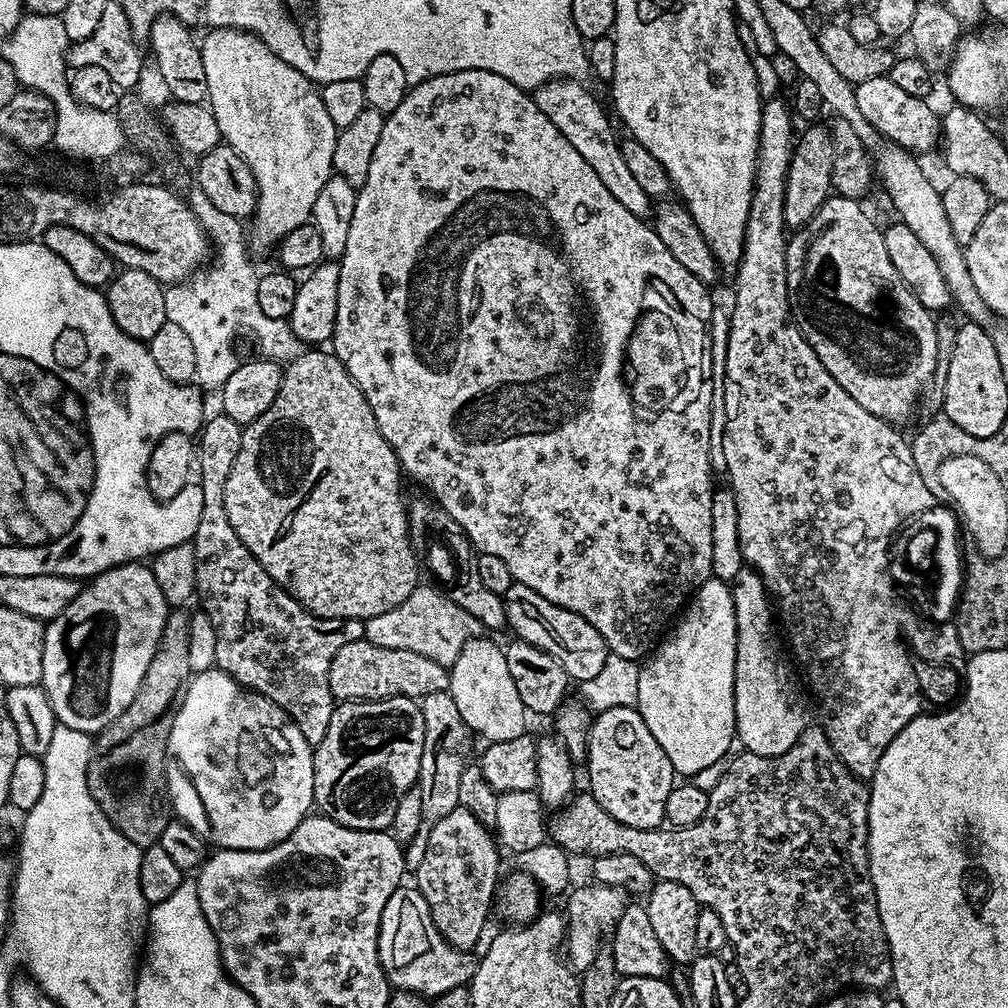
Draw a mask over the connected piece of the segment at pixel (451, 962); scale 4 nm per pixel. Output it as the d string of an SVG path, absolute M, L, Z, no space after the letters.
M414 886L396 888L394 894L387 899L379 926L379 960L391 987L399 991L416 992L425 998L435 998L448 990L465 987L471 983L479 964L473 951L459 952L445 942L441 932L434 926L429 904Z

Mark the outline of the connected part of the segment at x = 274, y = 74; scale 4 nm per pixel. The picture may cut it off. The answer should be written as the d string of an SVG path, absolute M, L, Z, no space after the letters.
M214 28L205 31L203 38L199 41L199 48L203 63L203 69L206 74L206 86L208 94L206 103L211 108L214 118L218 122L218 130L222 137L223 143L232 147L238 155L240 155L250 166L253 171L254 182L256 183L256 210L251 217L252 234L250 230L250 244L253 248L268 248L279 245L284 236L290 231L302 227L303 224L309 223L312 211L314 210L314 201L317 200L318 194L322 191L322 186L326 186L326 182L334 174L332 171L332 155L334 154L334 146L336 145L336 133L338 129L334 126L334 122L330 122L330 114L326 114L326 106L322 106L322 98L320 97L317 85L306 78L306 74L302 74L298 70L294 70L294 66L290 66L286 62L282 62L276 54L267 48L259 38L253 36L250 32L244 32L240 28Z

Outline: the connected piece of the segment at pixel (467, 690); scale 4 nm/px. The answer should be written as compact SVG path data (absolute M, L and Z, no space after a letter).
M473 638L462 646L462 652L450 666L448 674L448 691L451 692L458 714L462 714L462 722L467 726L469 733L485 736L485 741L506 742L506 738L518 738L525 735L524 716L526 709L522 698L518 698L518 689L514 687L514 678L510 678L510 670L506 667L504 649L492 640Z

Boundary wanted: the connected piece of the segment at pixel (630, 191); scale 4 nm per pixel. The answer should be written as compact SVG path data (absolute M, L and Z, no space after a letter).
M576 78L547 80L534 92L538 110L542 110L542 114L546 114L546 118L550 118L550 122L554 122L554 126L558 126L562 134L566 134L566 142L570 142L570 146L574 146L574 150L578 150L578 154L586 158L586 163L594 169L594 174L598 174L598 178L606 185L606 190L610 190L610 194L614 194L614 198L618 198L618 202L622 202L622 206L626 206L630 214L647 217L650 212L650 198L626 166L620 140L608 121L609 109L604 109L599 98L580 83Z

